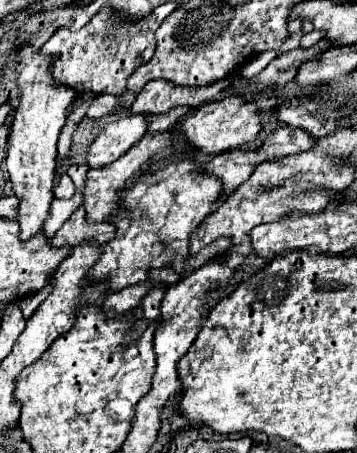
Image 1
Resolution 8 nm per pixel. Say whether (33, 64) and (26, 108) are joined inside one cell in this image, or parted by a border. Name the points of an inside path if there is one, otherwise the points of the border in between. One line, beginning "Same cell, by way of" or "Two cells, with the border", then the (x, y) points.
Same cell, by way of (23, 85)

